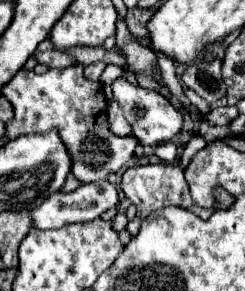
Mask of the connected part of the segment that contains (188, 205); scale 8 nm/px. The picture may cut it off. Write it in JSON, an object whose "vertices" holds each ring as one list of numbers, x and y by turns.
{"vertices":[[146,164,146,166,134,166,134,168,128,168,124,174,122,174,122,192,126,194,126,198,136,206,138,210,138,216,128,224,128,232,132,236,136,236,138,228,140,228,140,222,150,216,152,212,164,208,164,206,180,206,180,208,186,208,186,210,196,210,196,214,202,218,202,220,208,220,212,210,200,210,194,200,190,198,190,190,188,190,188,182,184,180,184,172,180,166,176,164]]}

